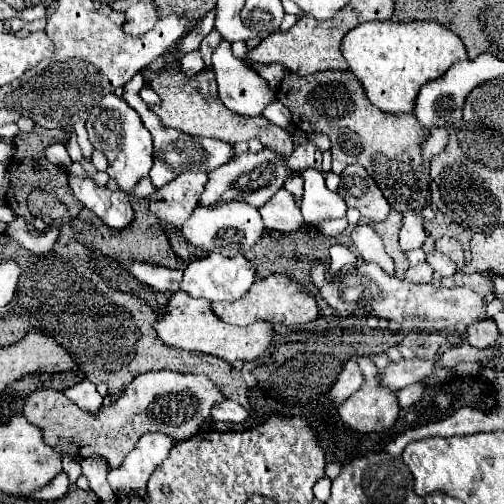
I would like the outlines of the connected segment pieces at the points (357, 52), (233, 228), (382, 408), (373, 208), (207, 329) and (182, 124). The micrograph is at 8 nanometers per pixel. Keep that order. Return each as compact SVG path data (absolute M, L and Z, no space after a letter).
M371 21L371 23L361 23L343 37L341 51L343 51L345 61L349 63L349 71L353 71L355 77L363 83L369 101L385 113L413 113L415 97L417 97L421 85L445 75L445 71L453 63L467 59L467 51L465 51L463 41L453 31L445 29L439 23L431 23L431 21L411 21L411 23Z
M227 201L227 203L217 203L217 205L199 205L191 217L185 221L185 225L181 227L185 239L189 243L193 243L195 247L203 249L203 251L217 251L229 245L239 247L241 251L247 251L255 245L255 241L261 237L263 233L263 223L261 223L261 215L255 207L245 205L245 201Z
M357 357L357 363L359 363L359 369L363 371L363 375L367 379L365 379L363 387L357 393L353 393L343 405L339 405L339 409L337 409L339 419L345 425L349 425L353 431L359 431L359 433L379 433L379 431L387 431L389 427L393 427L393 423L399 417L397 395L395 395L395 391L391 391L387 387L381 387L377 383L377 367L373 365L373 361L369 357Z
M361 165L345 167L341 173L339 195L345 199L347 207L355 207L363 217L371 221L385 221L391 211L387 199Z
M183 291L173 293L165 313L155 323L155 331L165 345L179 347L179 349L185 349L185 351L217 355L217 357L221 357L229 363L233 363L233 361L255 361L267 351L267 347L273 341L273 323L257 321L257 323L247 325L247 327L229 325L229 323L215 317L209 301L193 299Z
M163 69L163 71L151 71L147 75L151 89L163 99L161 105L155 105L153 111L161 117L163 125L179 129L187 135L197 135L197 137L211 137L219 139L225 143L241 143L249 139L259 139L265 147L271 147L273 151L279 151L285 159L291 157L293 153L293 141L287 131L281 127L273 125L265 117L241 117L221 103L217 95L217 83L215 83L215 73L201 73L197 77L187 77L179 69Z

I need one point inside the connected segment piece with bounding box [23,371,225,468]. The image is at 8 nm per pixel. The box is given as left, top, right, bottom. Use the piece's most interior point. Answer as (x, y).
(177, 404)

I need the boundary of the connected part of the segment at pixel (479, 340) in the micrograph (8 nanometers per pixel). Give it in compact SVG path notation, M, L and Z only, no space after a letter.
M483 319L483 321L475 321L473 325L467 327L467 337L465 341L477 349L485 349L489 347L491 343L497 341L499 337L499 329L497 325L491 321L491 319Z

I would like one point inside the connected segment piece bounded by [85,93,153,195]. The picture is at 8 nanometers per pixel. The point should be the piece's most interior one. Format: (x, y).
(113, 128)

